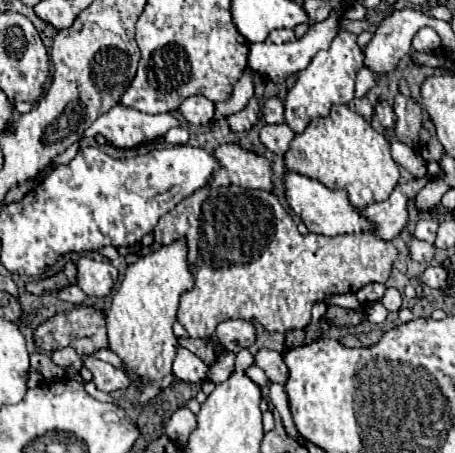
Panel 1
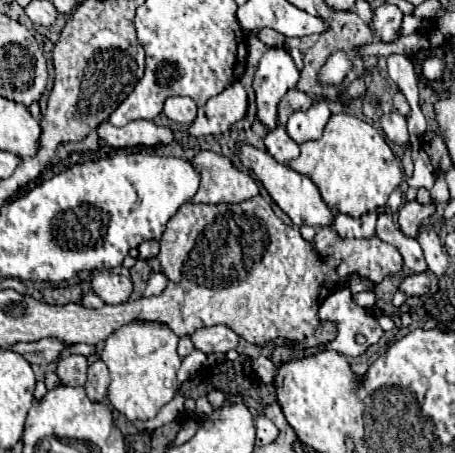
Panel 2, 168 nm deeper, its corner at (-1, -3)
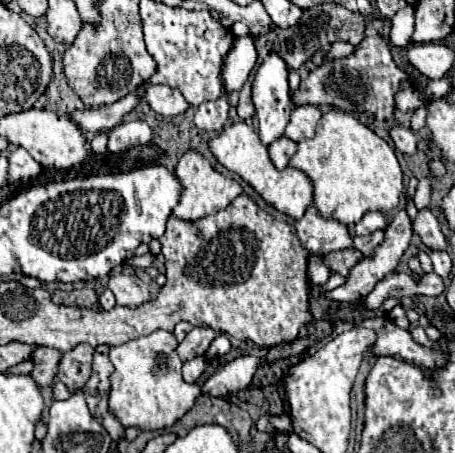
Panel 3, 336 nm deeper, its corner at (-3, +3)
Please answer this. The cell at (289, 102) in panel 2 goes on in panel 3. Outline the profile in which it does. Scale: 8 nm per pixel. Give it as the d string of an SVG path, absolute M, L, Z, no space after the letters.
M373 35L373 37L365 37L353 55L343 59L333 59L331 65L323 65L323 69L315 69L315 73L309 73L307 79L301 81L299 89L291 95L291 107L299 107L299 105L325 107L331 101L331 107L343 109L347 113L367 111L367 113L375 113L377 119L393 119L395 93L399 81L403 79L409 77L405 71L401 71L395 65L385 39Z

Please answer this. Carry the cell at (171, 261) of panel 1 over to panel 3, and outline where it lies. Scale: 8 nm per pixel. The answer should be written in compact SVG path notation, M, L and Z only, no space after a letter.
M155 331L149 337L127 341L111 347L109 359L115 365L111 373L109 407L123 427L137 425L139 429L167 429L183 417L201 395L197 385L187 385L181 379L181 359L175 353L177 339L171 331Z

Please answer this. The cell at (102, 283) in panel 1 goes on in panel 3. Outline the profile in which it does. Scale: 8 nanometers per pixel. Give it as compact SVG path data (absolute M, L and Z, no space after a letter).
M127 273L113 275L107 281L107 287L113 291L119 305L135 307L135 305L141 305L143 301L149 299L147 285L137 275L127 275Z

